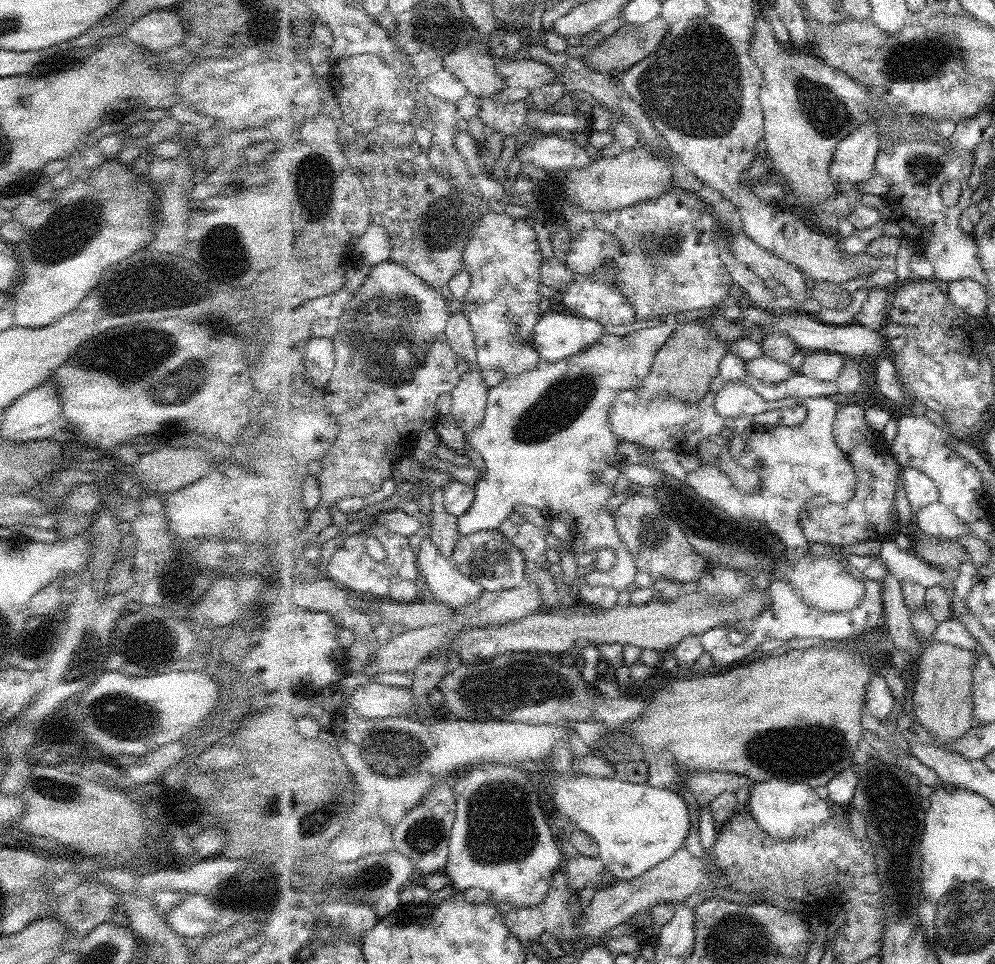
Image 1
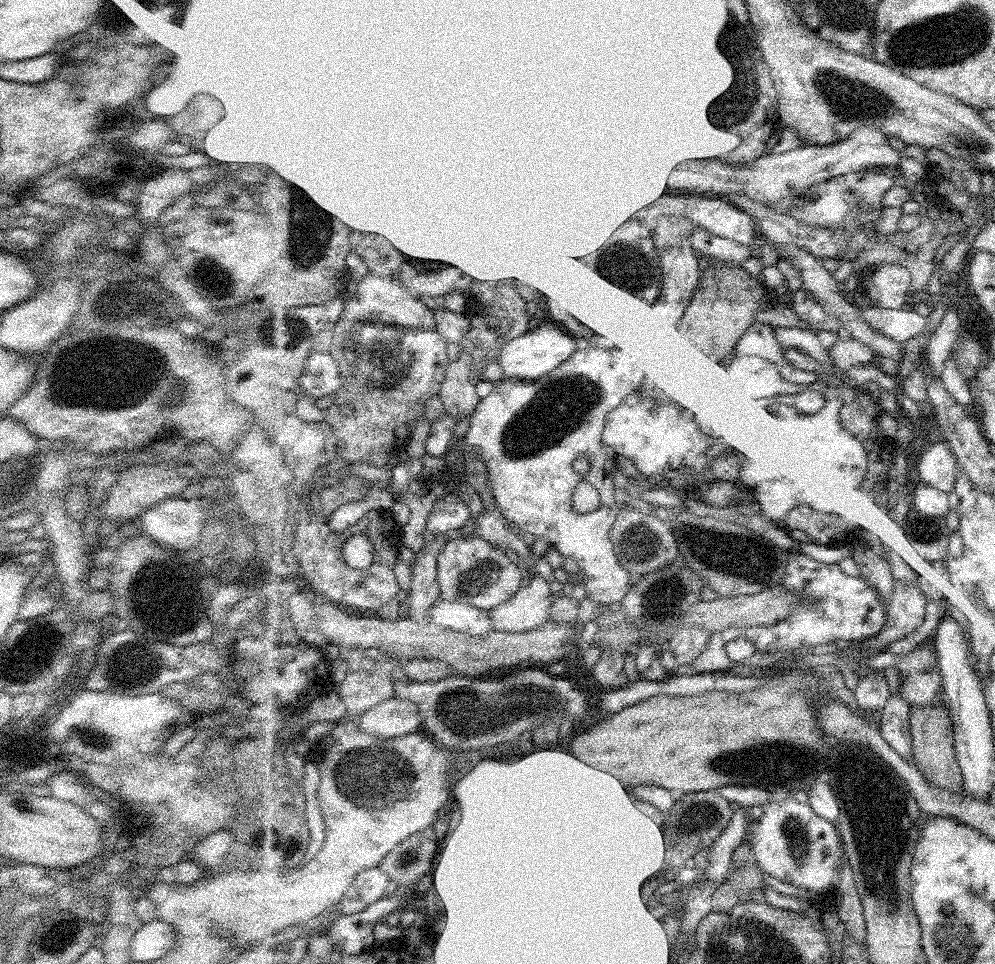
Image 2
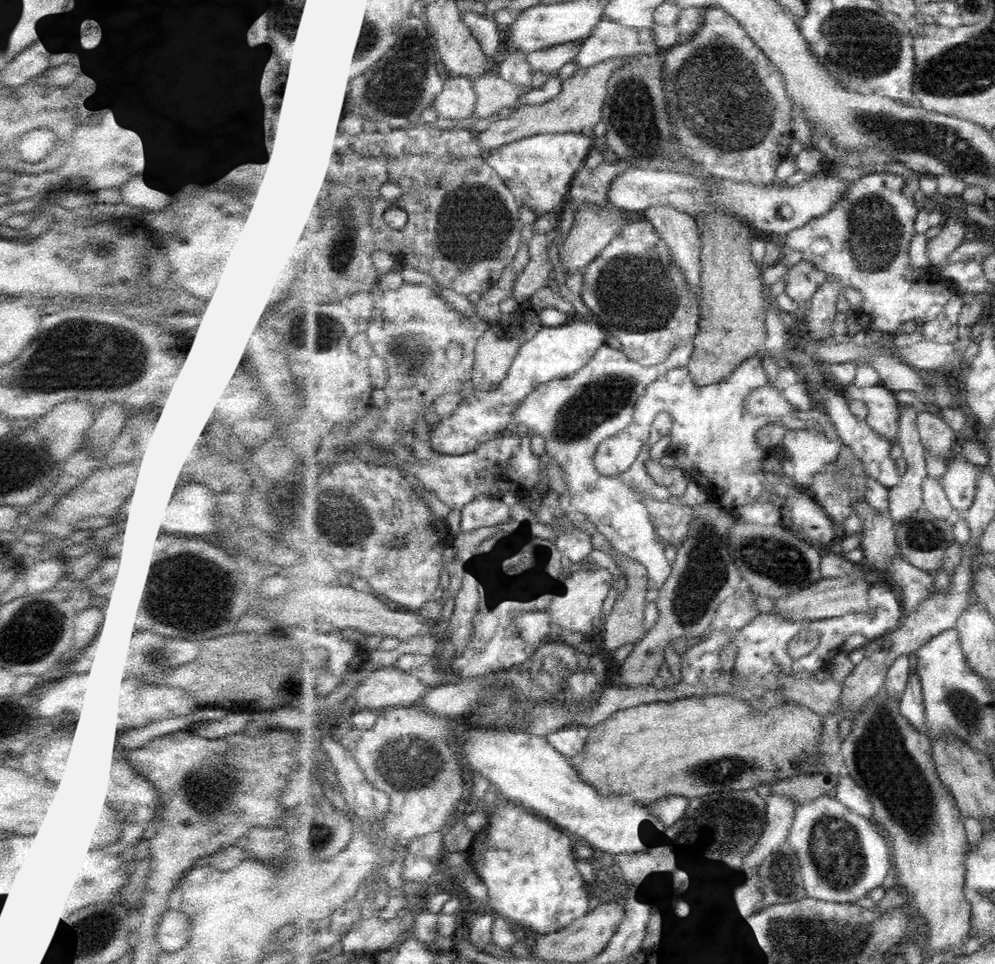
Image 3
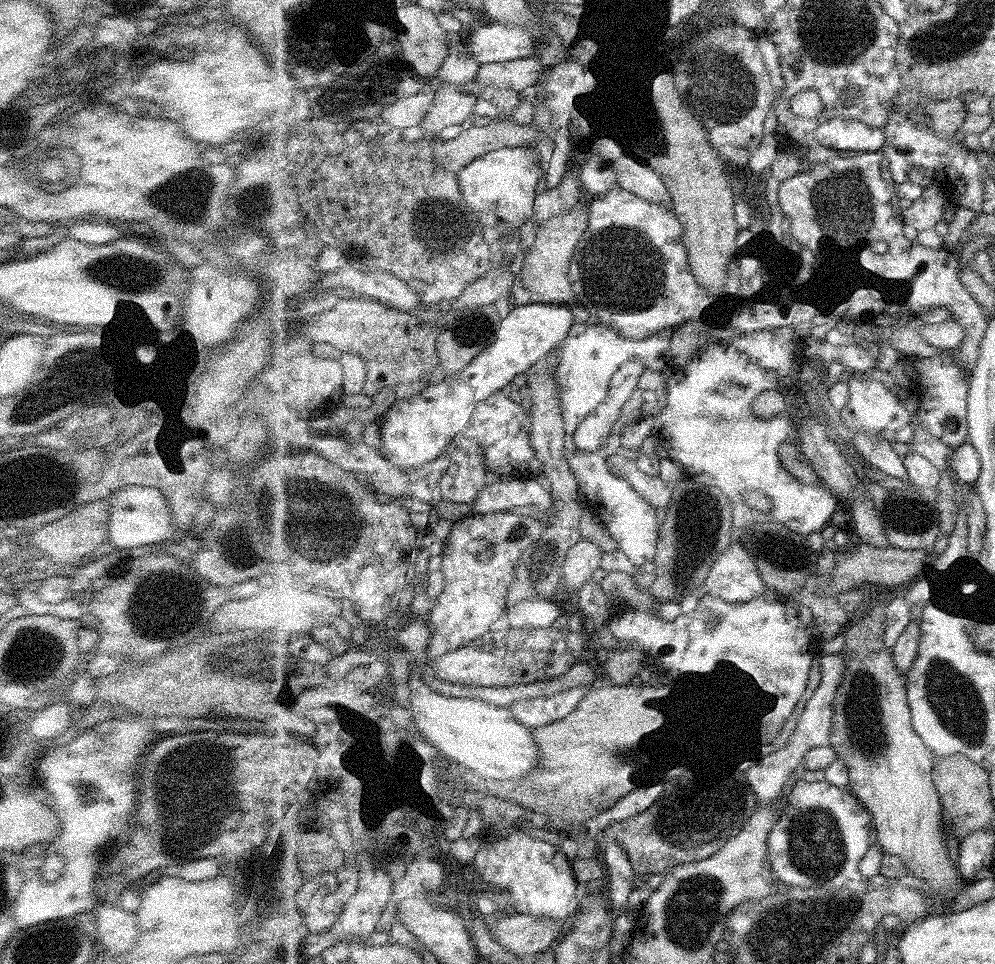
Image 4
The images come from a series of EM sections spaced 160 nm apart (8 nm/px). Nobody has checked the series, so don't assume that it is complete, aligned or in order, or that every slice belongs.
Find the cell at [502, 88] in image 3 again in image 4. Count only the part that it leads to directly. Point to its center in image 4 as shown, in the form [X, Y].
[452, 106]

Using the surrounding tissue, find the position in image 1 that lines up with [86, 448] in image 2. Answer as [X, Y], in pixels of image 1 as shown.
[96, 434]

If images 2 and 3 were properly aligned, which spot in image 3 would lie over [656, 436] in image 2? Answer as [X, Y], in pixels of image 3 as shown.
[693, 426]

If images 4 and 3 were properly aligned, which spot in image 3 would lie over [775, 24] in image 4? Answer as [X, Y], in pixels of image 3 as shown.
[795, 46]

